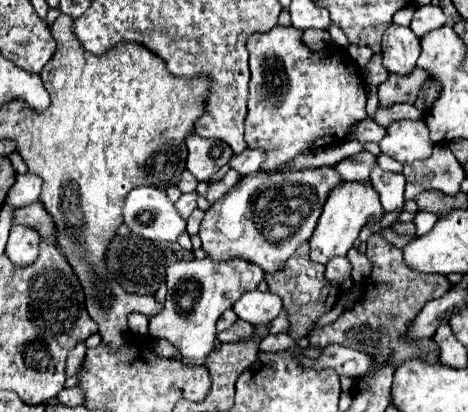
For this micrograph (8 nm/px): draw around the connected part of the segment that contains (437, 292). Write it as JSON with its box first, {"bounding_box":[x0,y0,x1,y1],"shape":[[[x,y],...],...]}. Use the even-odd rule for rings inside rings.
{"bounding_box":[308,236,452,366],"shape":[[[370,236],[366,256],[374,262],[374,270],[369,277],[369,283],[364,287],[362,300],[352,310],[346,310],[332,324],[314,328],[308,336],[310,344],[312,346],[328,346],[328,344],[350,346],[354,350],[362,350],[386,360],[394,360],[394,366],[400,366],[400,362],[404,362],[410,356],[436,356],[438,348],[434,340],[424,340],[420,344],[402,344],[402,338],[400,338],[400,352],[392,352],[390,336],[394,332],[404,334],[408,324],[416,318],[416,314],[422,310],[426,302],[440,298],[452,288],[446,276],[414,272],[414,268],[410,268],[405,263],[403,251],[388,244],[382,236]]]}

